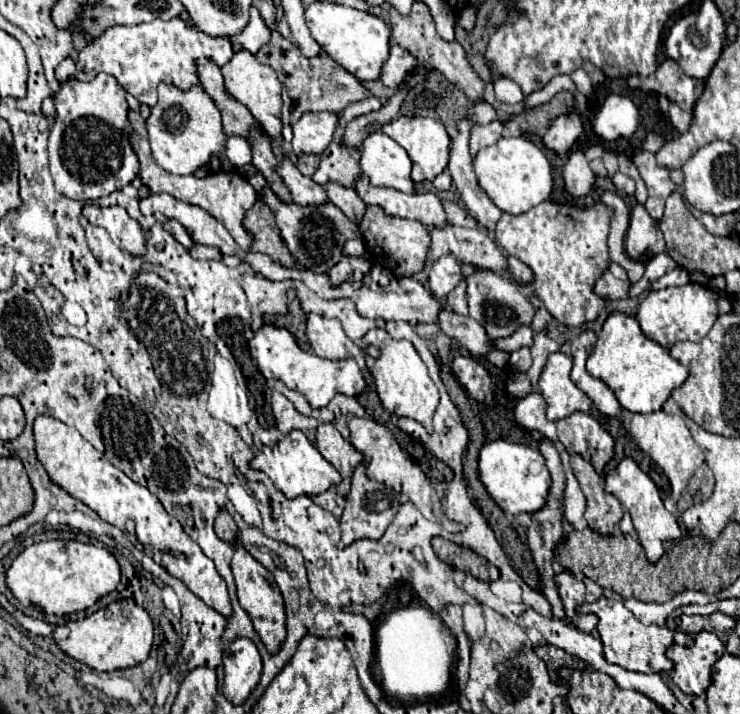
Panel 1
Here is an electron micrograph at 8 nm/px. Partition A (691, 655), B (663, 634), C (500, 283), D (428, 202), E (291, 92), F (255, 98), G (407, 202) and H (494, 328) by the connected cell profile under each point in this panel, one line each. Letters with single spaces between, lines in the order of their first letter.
A
B
C H
D G
E
F

